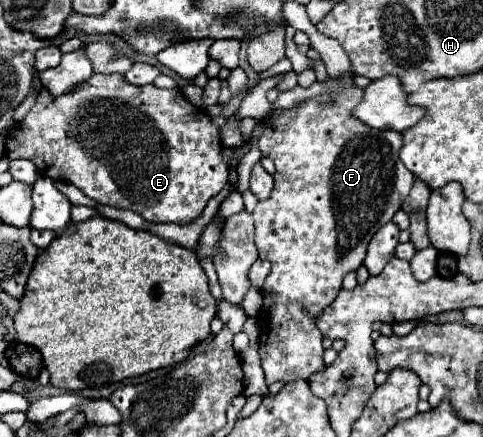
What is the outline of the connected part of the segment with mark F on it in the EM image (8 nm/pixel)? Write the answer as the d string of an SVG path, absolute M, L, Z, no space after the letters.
M343 74L343 78L329 80L339 80L343 88L327 90L309 98L309 102L305 100L293 108L267 116L263 120L261 136L257 140L249 140L243 148L249 152L257 146L261 154L275 164L275 188L271 198L259 202L253 210L259 258L271 262L271 272L261 288L263 306L259 312L259 318L265 320L259 322L259 356L267 384L277 380L285 384L309 380L311 374L325 368L321 346L323 336L317 328L317 316L329 306L331 300L337 298L343 276L361 266L371 236L401 208L415 178L407 168L399 174L401 132L369 128L351 114L363 98L363 90L355 86L353 76Z

